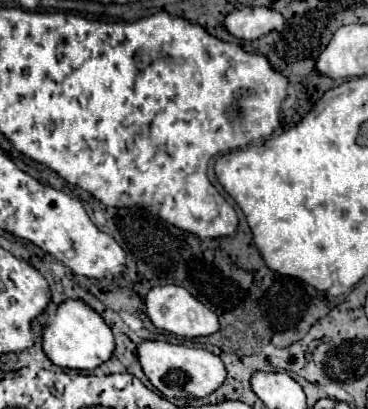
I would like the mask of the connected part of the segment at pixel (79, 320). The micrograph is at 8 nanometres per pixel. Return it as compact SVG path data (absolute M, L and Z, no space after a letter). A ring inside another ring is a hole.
M67 300L59 306L53 322L49 322L43 332L43 350L47 358L61 368L95 370L113 356L115 340L111 328L95 310L91 310L81 300Z

